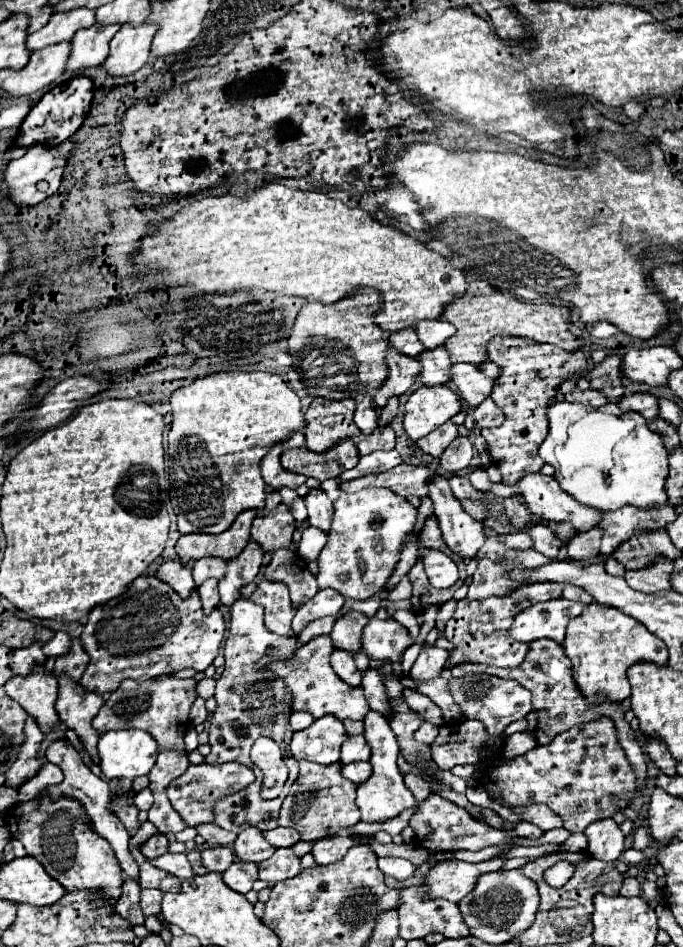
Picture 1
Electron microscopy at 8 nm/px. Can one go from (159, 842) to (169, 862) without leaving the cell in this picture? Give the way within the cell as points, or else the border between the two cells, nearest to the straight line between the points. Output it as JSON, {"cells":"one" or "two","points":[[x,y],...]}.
{"cells":"two","points":[[150,861],[155,860],[158,856],[163,856],[164,854],[166,854],[166,852],[169,851]]}

